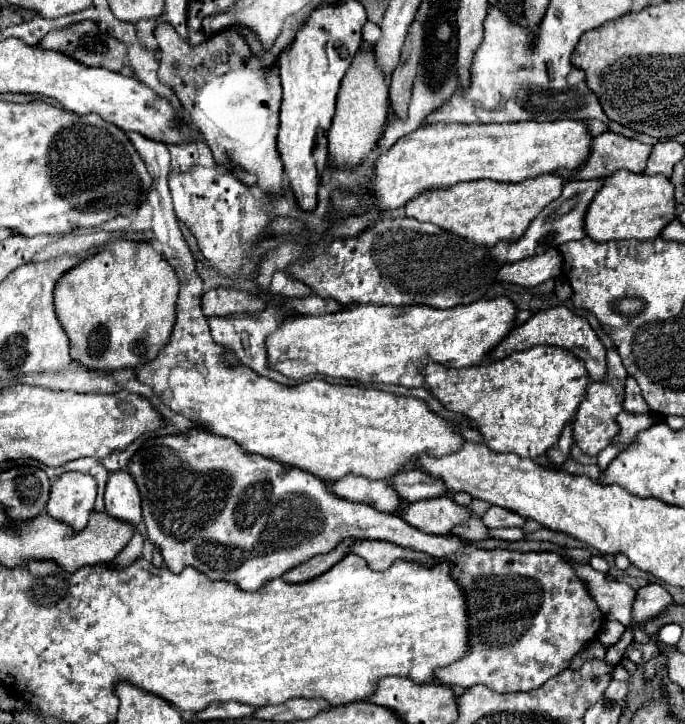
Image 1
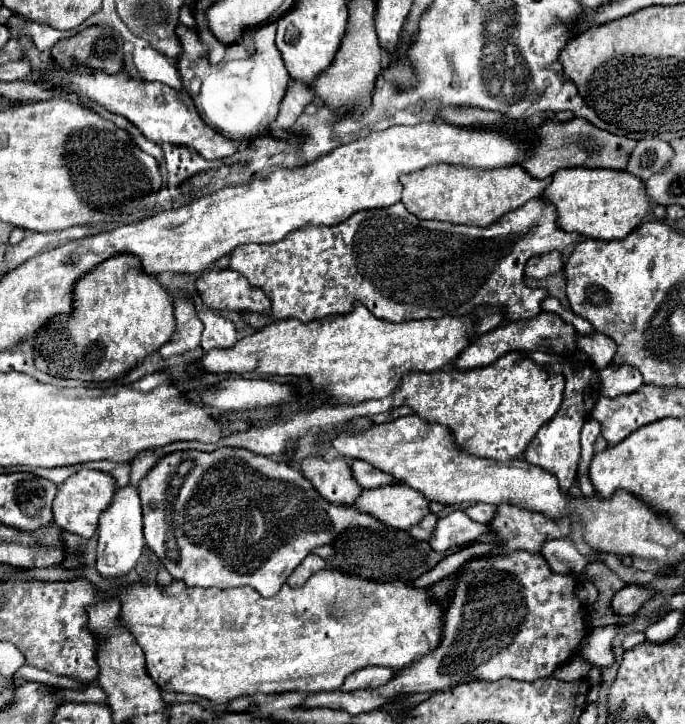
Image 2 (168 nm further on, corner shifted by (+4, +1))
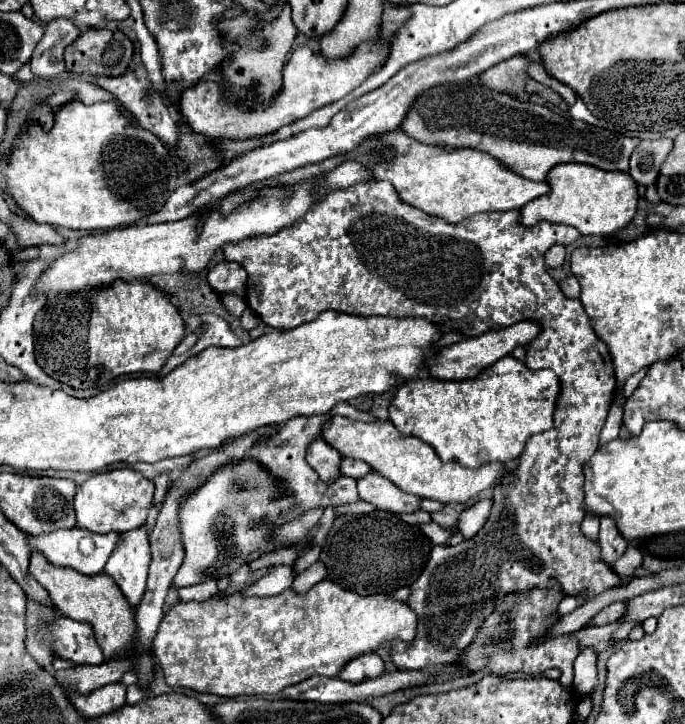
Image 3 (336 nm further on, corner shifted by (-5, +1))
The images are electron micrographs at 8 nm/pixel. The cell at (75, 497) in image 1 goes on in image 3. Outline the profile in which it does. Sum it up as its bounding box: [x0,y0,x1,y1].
[74,469,154,533]

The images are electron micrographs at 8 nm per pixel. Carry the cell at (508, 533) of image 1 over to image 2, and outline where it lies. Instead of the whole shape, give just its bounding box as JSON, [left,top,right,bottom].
[429,511,489,551]

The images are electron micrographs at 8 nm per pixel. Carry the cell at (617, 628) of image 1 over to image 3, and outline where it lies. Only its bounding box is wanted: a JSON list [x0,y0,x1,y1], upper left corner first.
[574,647,598,695]

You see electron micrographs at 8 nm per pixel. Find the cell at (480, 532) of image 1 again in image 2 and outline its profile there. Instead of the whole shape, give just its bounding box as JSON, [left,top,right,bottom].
[409,513,437,539]

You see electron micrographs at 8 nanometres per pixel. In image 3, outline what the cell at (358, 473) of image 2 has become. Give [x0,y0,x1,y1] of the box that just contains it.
[340,459,372,479]

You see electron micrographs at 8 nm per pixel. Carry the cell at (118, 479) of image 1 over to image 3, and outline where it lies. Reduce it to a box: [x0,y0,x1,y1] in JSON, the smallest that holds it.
[104,527,150,605]

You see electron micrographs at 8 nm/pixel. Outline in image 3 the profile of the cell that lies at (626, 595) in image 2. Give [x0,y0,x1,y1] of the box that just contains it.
[588,601,626,627]

